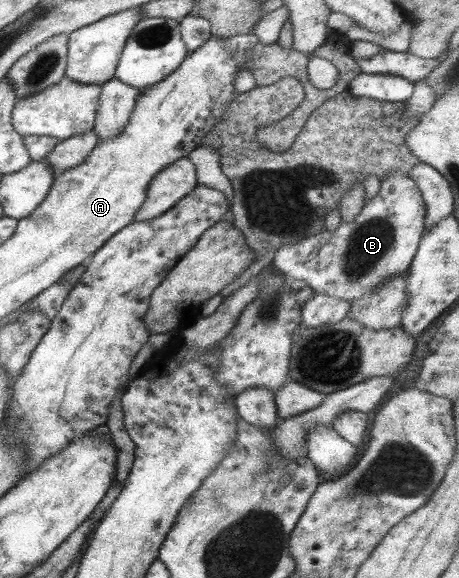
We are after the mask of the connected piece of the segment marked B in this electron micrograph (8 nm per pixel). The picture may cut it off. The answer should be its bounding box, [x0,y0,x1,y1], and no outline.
[272,171,425,302]

